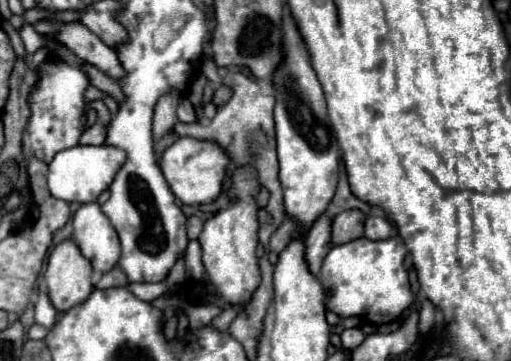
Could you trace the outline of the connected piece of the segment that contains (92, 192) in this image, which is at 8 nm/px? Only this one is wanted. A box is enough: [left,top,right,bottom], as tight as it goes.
[47,145,125,203]

